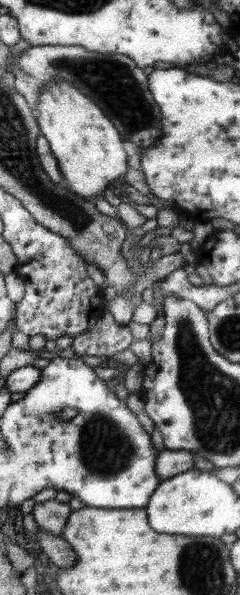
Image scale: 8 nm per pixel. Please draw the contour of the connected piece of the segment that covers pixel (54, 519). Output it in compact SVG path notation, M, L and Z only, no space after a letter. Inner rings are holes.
M56 499L36 504L31 512L32 517L39 525L39 529L47 531L57 537L63 537L70 516L70 507Z

